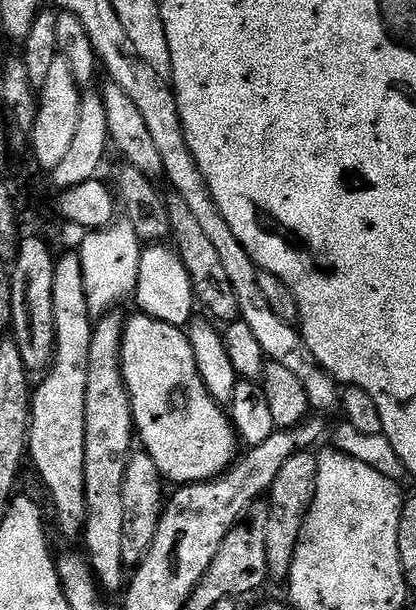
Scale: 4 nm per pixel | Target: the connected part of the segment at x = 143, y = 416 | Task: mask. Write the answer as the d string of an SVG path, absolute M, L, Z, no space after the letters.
M137 315L138 317L125 318L122 327L122 378L126 384L126 390L130 396L130 406L132 407L132 415L134 416L134 427L136 430L137 440L140 442L141 448L148 455L152 455L152 463L156 463L156 467L160 471L160 475L167 482L175 481L175 486L195 485L197 481L213 481L216 477L221 477L231 465L234 464L240 453L240 438L234 432L233 424L228 416L227 410L212 396L208 391L208 387L204 383L204 379L200 379L200 371L196 367L196 355L194 348L190 342L189 336L181 328L174 325L166 325L160 319L147 317L145 315Z

